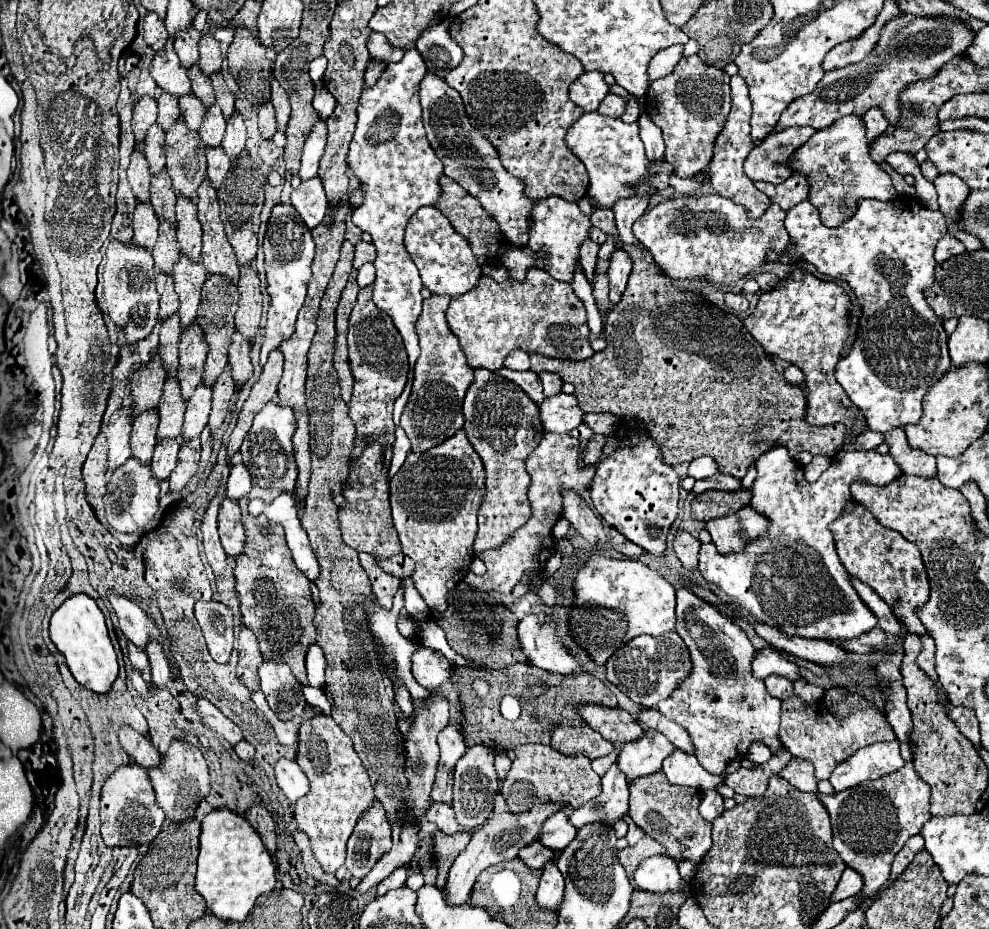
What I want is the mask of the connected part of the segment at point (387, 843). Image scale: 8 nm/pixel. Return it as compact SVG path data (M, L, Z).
M375 800L357 820L357 826L347 842L345 866L355 878L371 872L375 862L391 848L391 824L385 808Z

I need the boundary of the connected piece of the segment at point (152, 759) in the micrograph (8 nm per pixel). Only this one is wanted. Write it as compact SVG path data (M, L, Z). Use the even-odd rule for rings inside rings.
M131 726L119 728L119 740L121 740L121 746L125 748L125 752L129 754L129 758L133 762L139 762L139 766L151 768L151 766L159 764L161 756L157 752L157 748L151 744L151 740L147 736L135 732Z

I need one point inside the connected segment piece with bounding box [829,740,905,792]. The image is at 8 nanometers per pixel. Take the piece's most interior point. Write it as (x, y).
(874, 761)

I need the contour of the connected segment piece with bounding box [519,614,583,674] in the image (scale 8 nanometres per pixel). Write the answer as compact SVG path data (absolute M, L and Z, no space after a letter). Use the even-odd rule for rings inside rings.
M535 614L525 616L519 622L519 642L523 654L541 670L557 674L579 674L583 672L581 664L559 644L551 620L543 624L537 622Z

